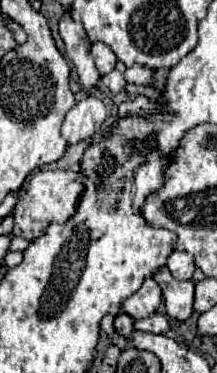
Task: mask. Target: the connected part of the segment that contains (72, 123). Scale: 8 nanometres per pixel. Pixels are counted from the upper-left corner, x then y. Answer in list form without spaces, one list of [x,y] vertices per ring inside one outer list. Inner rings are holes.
[[[88,96],[80,100],[68,114],[62,124],[62,136],[68,144],[76,144],[80,140],[86,140],[94,136],[94,132],[102,126],[108,112],[100,98]]]

